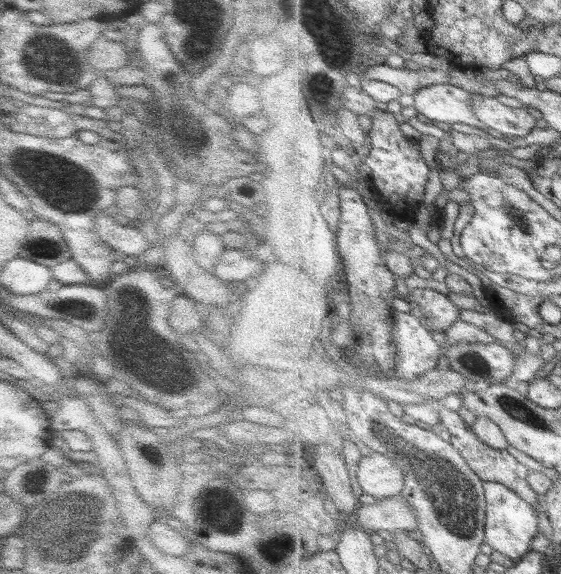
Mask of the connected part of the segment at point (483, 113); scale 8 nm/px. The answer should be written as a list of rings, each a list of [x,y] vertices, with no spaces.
[[[472,95],[471,106],[475,114],[487,124],[508,137],[527,137],[537,128],[537,119],[529,113],[527,108],[513,108],[496,97]]]

